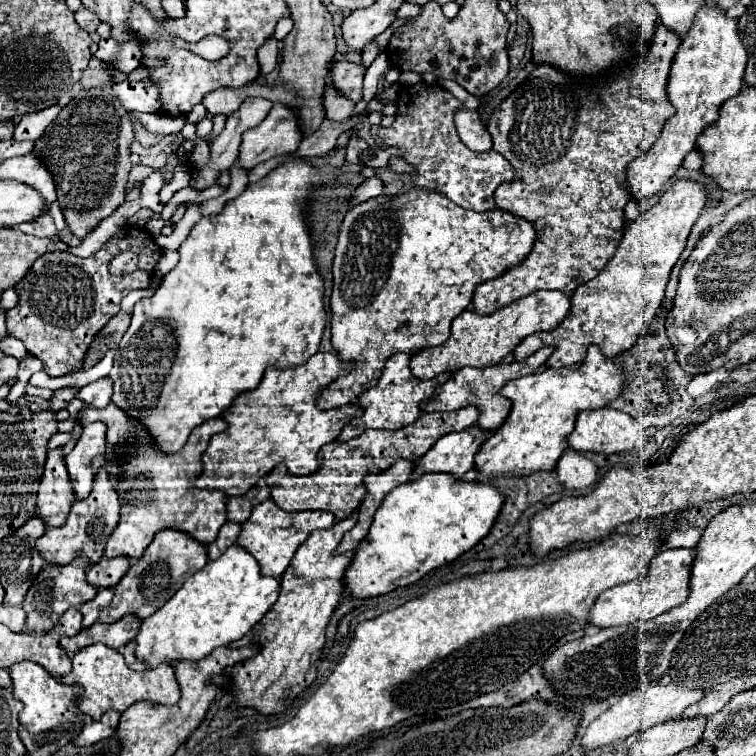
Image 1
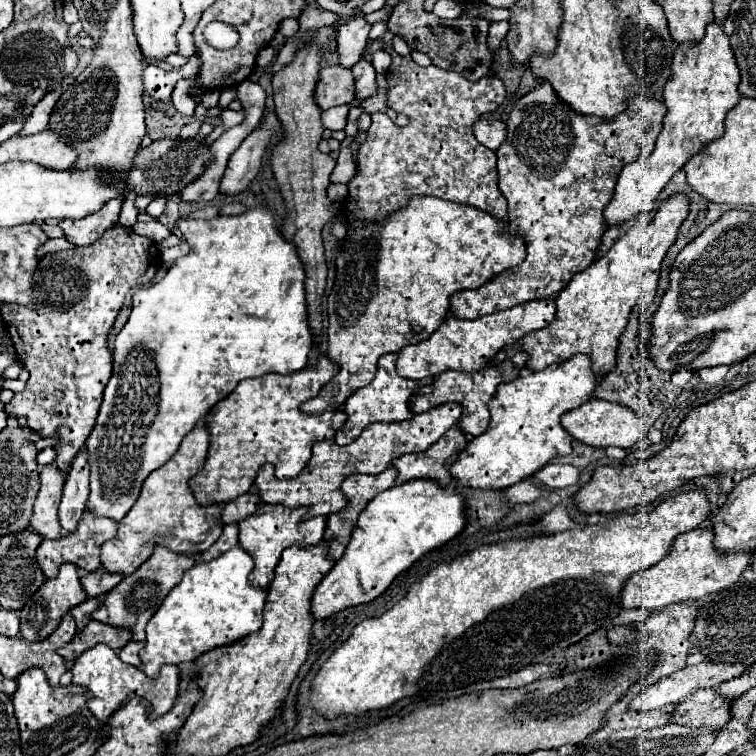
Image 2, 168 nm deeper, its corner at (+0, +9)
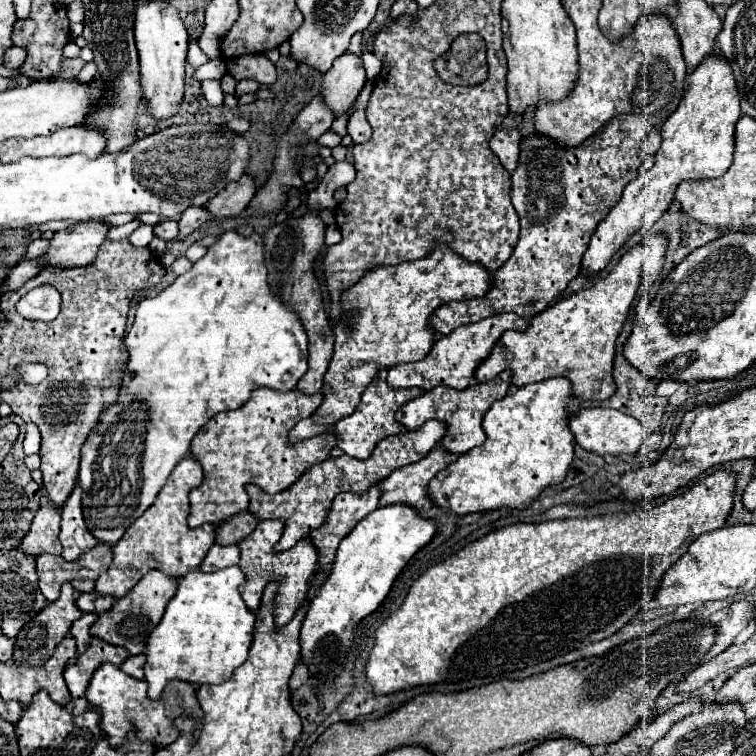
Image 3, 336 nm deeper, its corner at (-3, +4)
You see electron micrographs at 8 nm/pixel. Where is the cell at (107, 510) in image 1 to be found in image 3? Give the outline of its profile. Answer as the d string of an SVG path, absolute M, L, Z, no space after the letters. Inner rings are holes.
M100 543L90 549L80 559L68 563L58 555L40 555L36 559L38 565L38 587L46 601L56 601L60 595L62 583L72 583L76 591L90 593L94 591L94 583L112 563L112 547Z

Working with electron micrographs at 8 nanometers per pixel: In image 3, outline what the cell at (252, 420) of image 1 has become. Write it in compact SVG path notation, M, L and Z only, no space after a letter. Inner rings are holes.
M266 387L252 393L250 401L234 411L214 415L192 439L190 455L202 465L204 481L190 493L188 525L194 529L204 523L218 525L248 509L244 485L254 483L264 493L280 493L294 485L312 465L330 457L336 445L334 433L322 433L296 445L288 443L290 429L298 419L310 417L322 403L322 393L304 395L298 391L278 393Z

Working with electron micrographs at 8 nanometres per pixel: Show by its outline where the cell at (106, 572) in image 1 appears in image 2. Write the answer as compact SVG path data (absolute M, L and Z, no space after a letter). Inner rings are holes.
M99 568L83 574L81 584L89 596L101 596L101 594L107 594L111 588L115 588L121 582L121 578L123 574L107 574L107 570Z

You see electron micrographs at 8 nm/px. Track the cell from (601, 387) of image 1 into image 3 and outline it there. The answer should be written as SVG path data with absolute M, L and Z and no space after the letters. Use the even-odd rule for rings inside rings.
M546 379L538 383L530 383L518 389L512 395L496 401L490 411L484 415L484 431L486 441L482 447L472 449L460 455L454 463L450 463L442 473L438 473L428 483L428 497L438 507L450 507L454 515L468 515L468 513L484 513L496 509L526 509L532 501L540 497L546 487L560 485L566 477L566 471L574 459L574 435L568 429L568 413L566 407L572 401L570 383L568 379Z

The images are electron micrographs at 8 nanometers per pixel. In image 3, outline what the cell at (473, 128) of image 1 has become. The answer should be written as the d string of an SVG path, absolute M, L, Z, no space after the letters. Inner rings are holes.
M498 129L494 137L490 139L490 149L498 155L500 163L510 173L518 165L518 143L520 141L522 141L522 135L518 129Z

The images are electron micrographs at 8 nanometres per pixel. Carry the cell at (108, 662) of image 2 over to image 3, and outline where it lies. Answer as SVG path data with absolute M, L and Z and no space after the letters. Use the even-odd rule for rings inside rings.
M104 663L102 667L96 669L88 691L86 691L86 699L100 711L102 721L100 727L102 731L106 731L106 735L110 737L108 743L112 747L120 747L122 743L126 743L126 735L128 731L134 731L134 735L138 735L138 739L142 741L150 741L156 747L166 747L172 741L178 739L180 731L174 725L174 719L180 717L182 713L186 713L186 703L184 697L190 697L190 717L194 719L202 719L202 709L198 707L198 699L196 699L196 691L192 685L188 683L172 683L172 687L168 689L166 697L160 701L150 701L148 697L148 683L146 681L138 681L126 673L120 671L120 667L112 665L112 663Z

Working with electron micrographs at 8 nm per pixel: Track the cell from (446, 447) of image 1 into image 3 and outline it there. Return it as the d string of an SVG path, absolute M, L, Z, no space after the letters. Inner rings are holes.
M434 447L422 461L396 469L390 477L378 483L378 489L382 493L378 505L386 507L386 505L402 503L418 509L418 515L426 519L428 517L440 519L444 511L430 505L430 499L426 497L426 489L428 489L428 481L438 471L442 471L450 461L452 461L452 455L448 451Z

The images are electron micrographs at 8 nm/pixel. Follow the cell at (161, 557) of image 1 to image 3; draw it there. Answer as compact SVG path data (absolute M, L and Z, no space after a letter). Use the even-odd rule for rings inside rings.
M156 569L148 571L144 575L144 579L138 581L136 587L130 589L124 599L118 599L110 611L106 611L104 615L98 617L98 621L90 627L90 633L110 645L118 645L118 647L128 649L130 655L144 653L146 639L152 633L152 629L160 623L168 601L176 593L176 587L178 587L178 581L164 575L162 571L156 571Z

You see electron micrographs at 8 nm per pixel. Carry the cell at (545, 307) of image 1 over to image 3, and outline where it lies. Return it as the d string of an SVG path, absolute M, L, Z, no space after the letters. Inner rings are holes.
M504 313L504 315L482 319L478 323L462 325L462 327L454 329L450 335L440 337L422 361L418 361L418 363L400 363L400 365L390 367L386 381L394 389L418 387L418 389L430 391L438 385L448 385L448 387L454 387L456 391L462 391L462 389L472 385L472 381L474 381L472 377L474 377L476 367L482 363L482 359L486 359L490 355L492 347L502 337L502 333L508 331L508 329L524 331L526 327L528 327L528 319L518 317L516 313Z

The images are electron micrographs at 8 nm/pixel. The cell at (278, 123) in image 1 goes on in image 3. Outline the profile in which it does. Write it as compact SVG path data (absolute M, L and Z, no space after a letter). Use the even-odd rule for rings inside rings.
M242 175L240 181L232 181L224 191L220 191L214 199L206 203L206 211L216 219L228 219L240 215L250 199L256 193L254 179L250 175Z

